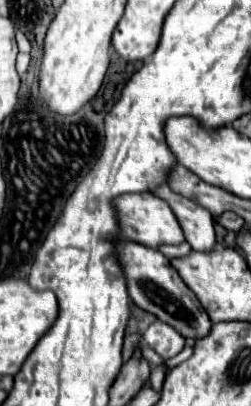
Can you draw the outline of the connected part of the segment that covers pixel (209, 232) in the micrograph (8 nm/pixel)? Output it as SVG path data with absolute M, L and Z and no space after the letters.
M167 184L151 192L171 206L179 226L183 228L185 240L191 244L193 250L205 252L215 248L217 242L215 242L215 230L213 230L213 216L203 206L195 206L195 202L173 192Z

